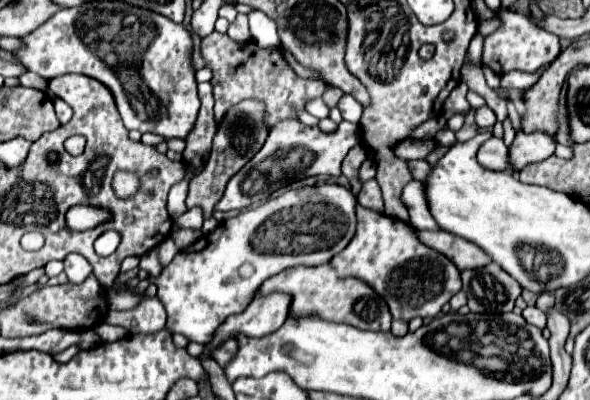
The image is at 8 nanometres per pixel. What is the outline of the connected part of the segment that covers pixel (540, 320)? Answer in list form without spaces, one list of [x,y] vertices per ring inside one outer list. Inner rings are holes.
[[[526,306],[526,308],[522,310],[522,316],[526,318],[528,324],[534,324],[534,326],[538,326],[538,328],[544,328],[544,326],[546,326],[546,314],[544,314],[542,310],[538,310],[536,306]]]

